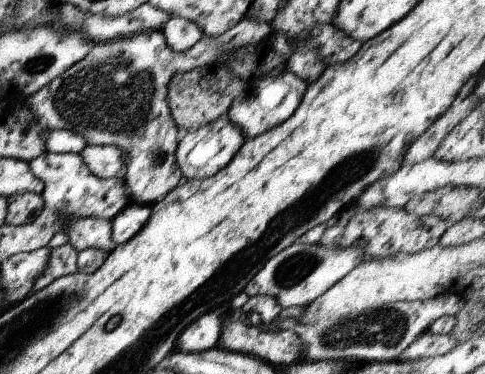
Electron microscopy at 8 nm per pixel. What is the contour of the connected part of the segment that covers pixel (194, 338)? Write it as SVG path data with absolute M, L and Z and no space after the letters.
M208 312L195 318L175 340L175 350L199 353L216 347L221 331L221 315Z

